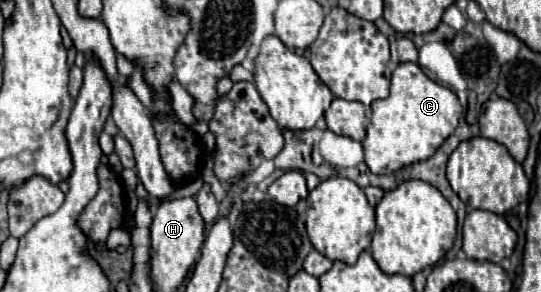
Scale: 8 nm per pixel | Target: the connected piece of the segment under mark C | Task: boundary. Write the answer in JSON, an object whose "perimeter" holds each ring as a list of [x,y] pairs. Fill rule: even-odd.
{"perimeter":[[[399,64],[393,70],[391,94],[371,104],[371,122],[363,140],[365,164],[373,174],[393,174],[395,170],[423,162],[455,132],[461,118],[461,104],[455,92],[433,82],[417,64]]]}

